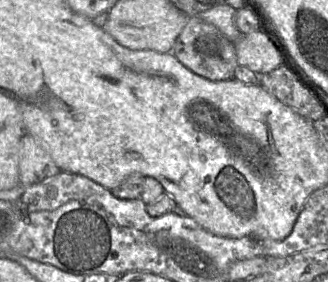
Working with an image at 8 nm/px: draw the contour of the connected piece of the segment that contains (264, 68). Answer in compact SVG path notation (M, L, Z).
M260 30L242 35L233 44L238 65L245 66L256 74L271 72L281 65L281 57L278 51Z

